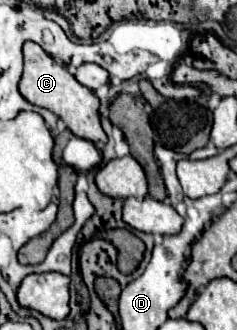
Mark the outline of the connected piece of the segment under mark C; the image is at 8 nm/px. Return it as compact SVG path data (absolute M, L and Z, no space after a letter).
M26 41L24 43L24 73L20 79L20 93L26 101L30 101L32 105L38 107L46 107L52 113L56 113L66 127L82 139L88 139L92 143L106 143L106 133L100 125L100 117L98 117L98 99L94 97L94 93L90 89L86 89L84 85L80 85L74 75L70 75L68 71L64 71L62 65L58 65L38 43L34 41Z

